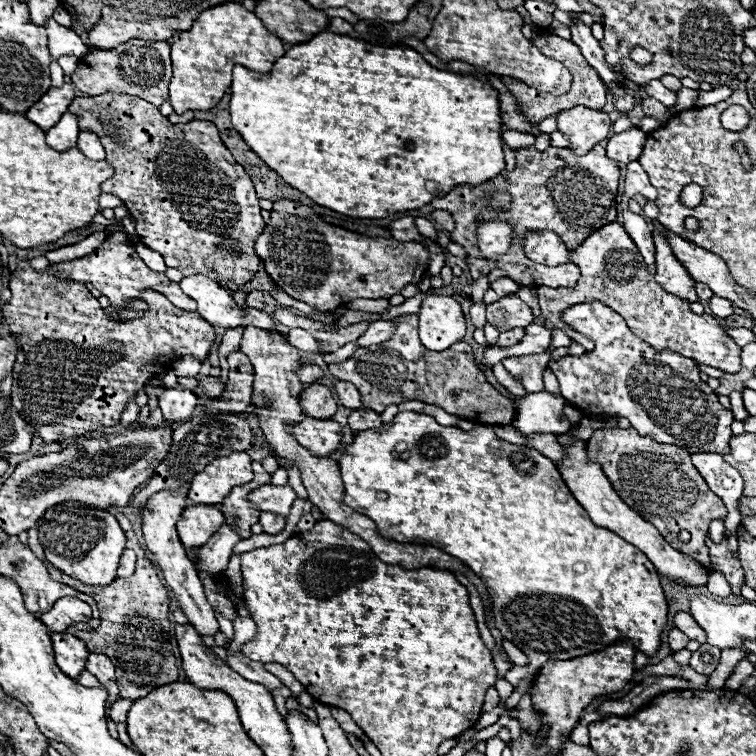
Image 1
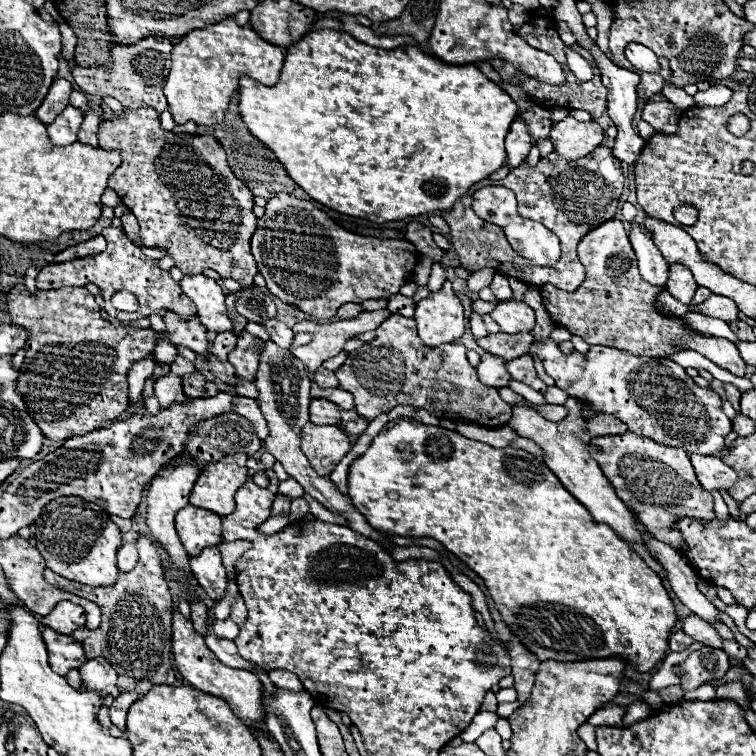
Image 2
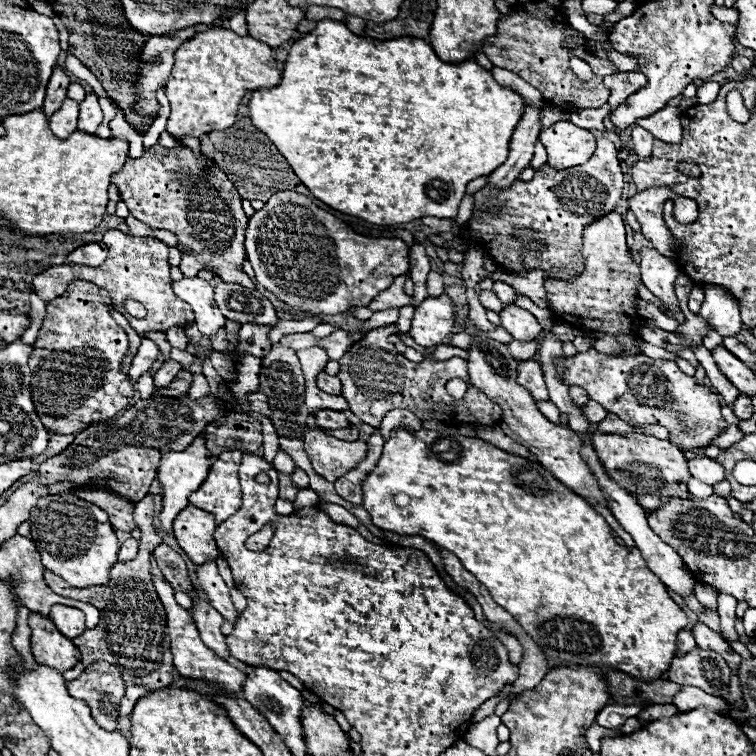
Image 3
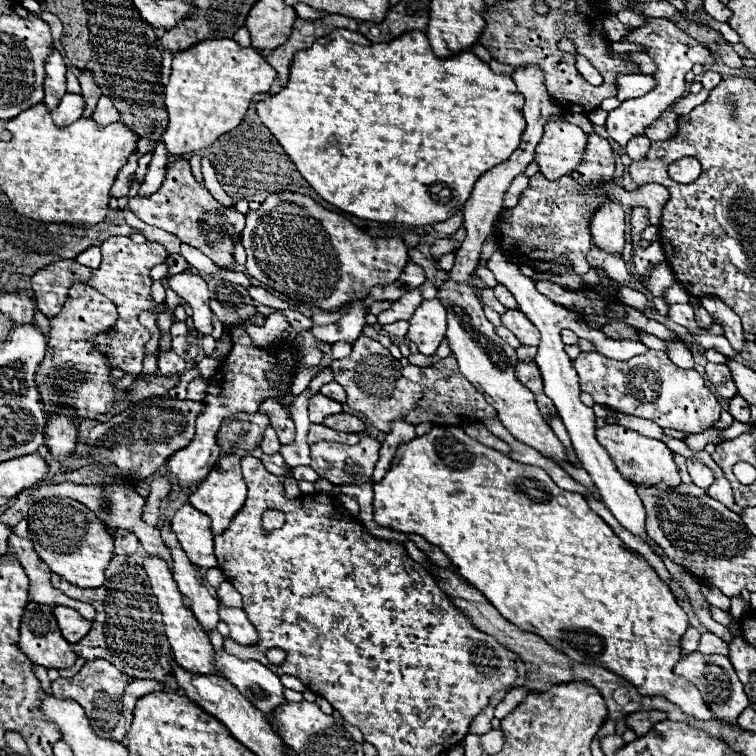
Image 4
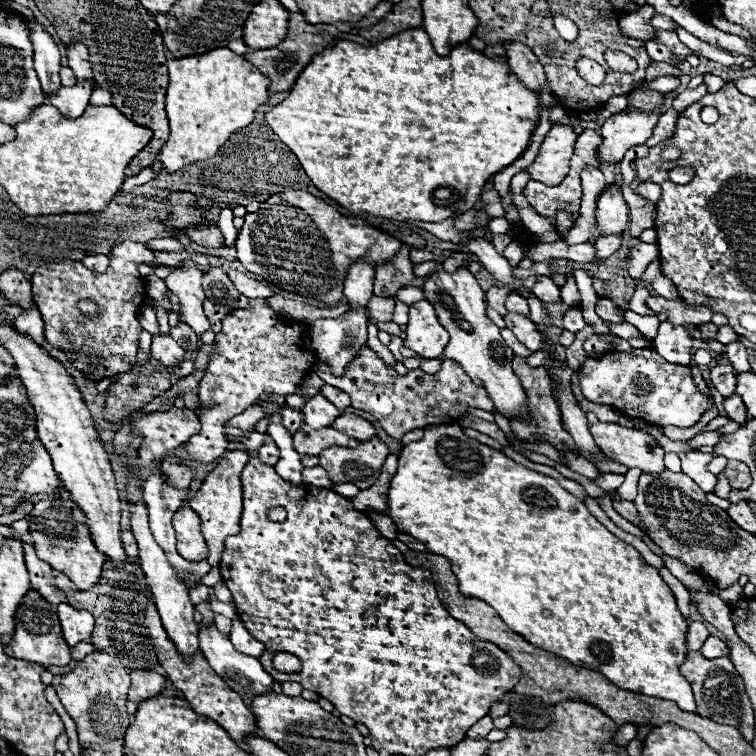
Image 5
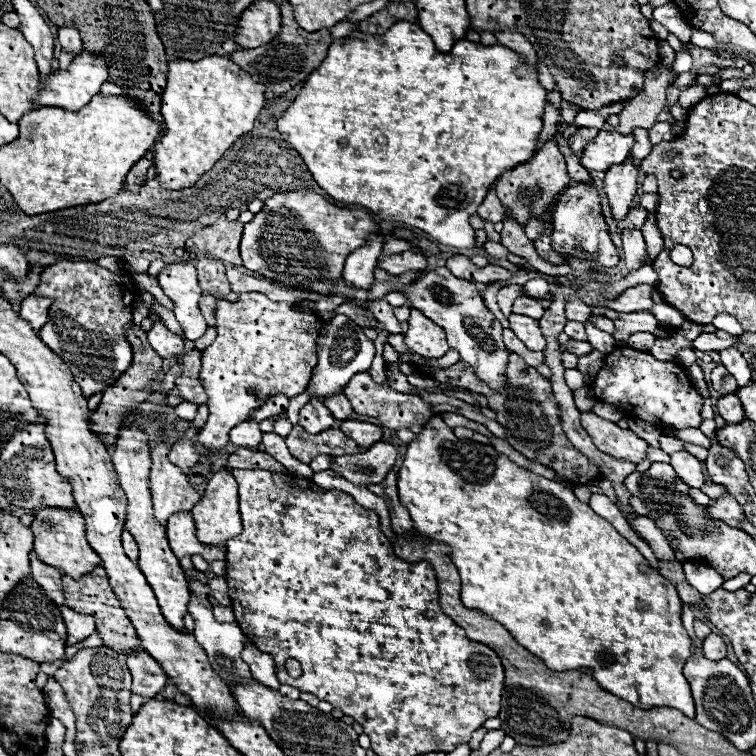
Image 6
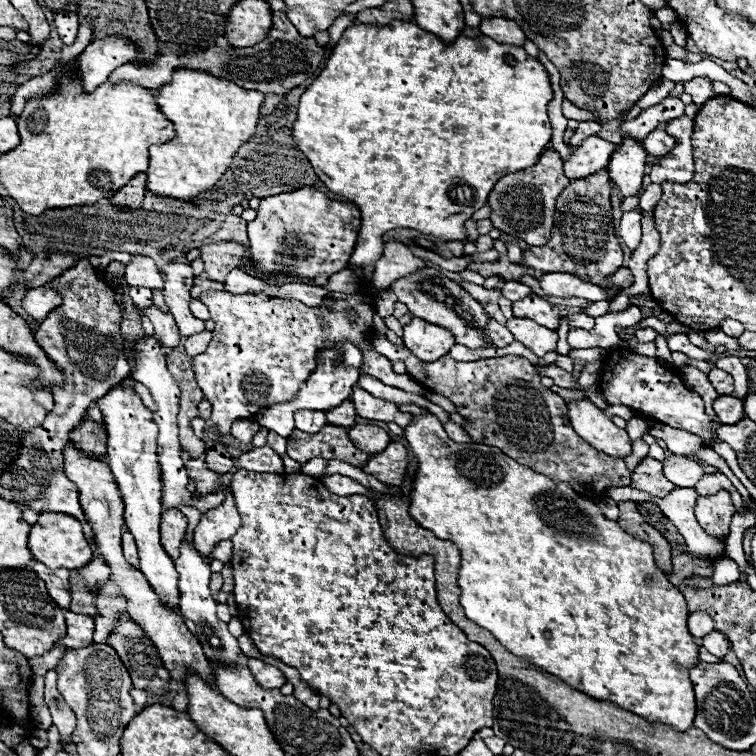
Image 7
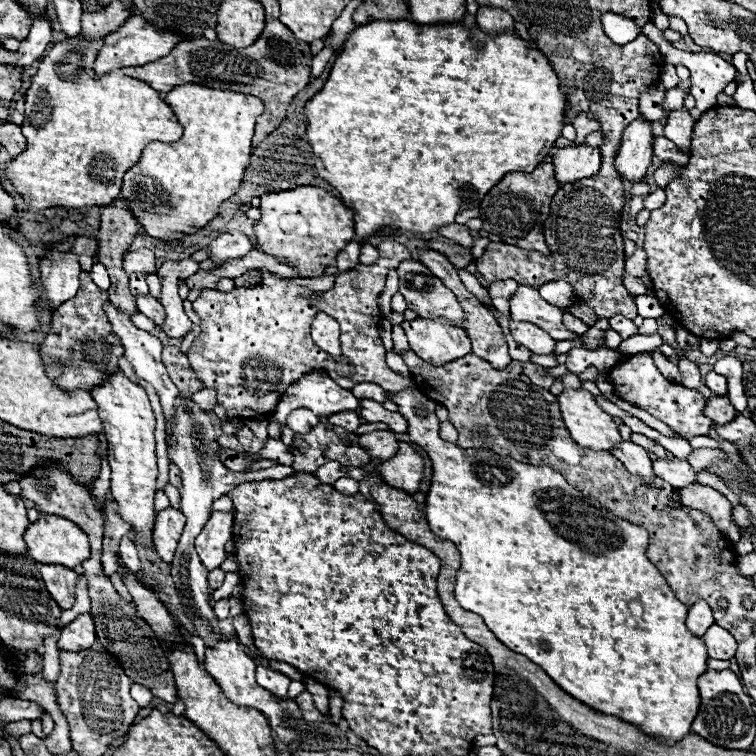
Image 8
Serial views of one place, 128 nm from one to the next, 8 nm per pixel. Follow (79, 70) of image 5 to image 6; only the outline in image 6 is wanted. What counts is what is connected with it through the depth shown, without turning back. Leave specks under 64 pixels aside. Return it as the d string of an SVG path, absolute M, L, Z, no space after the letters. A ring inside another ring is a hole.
M62 26L58 30L58 40L60 40L62 48L68 50L68 52L72 52L72 54L80 54L84 50L79 32L74 26Z

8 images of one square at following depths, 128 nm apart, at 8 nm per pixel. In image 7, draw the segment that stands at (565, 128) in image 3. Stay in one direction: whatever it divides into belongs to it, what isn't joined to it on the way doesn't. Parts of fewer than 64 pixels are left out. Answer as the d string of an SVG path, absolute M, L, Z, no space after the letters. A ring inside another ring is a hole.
M546 150L532 168L506 174L496 182L488 196L492 226L502 234L522 238L530 246L544 246L550 240L554 202L568 184L570 180L562 174L562 158L554 150Z

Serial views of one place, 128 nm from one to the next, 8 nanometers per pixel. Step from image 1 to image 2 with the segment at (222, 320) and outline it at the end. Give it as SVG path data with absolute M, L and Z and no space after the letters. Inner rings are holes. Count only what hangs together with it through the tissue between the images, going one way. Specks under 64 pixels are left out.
M202 274L184 276L180 280L180 288L196 304L198 318L208 332L232 330L232 322L228 320L228 314L226 314L224 292L214 280ZM266 320L266 322L262 322L264 326L266 326L266 330L270 332L270 338L272 338L272 342L276 342L280 348L290 348L292 346L292 342L294 342L294 332L292 332L292 328L288 328L284 322L280 322L280 320Z

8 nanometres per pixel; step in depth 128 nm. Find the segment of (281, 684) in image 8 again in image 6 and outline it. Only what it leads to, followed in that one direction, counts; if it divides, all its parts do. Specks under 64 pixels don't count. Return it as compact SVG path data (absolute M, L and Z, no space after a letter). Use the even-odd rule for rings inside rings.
M246 646L244 650L242 650L242 660L250 666L250 670L252 670L252 676L260 682L260 684L264 684L264 686L268 686L268 688L278 688L280 686L280 682L278 682L278 676L276 676L276 664L274 664L274 660L272 660L272 656L270 654L264 654L264 652L260 652L256 646Z

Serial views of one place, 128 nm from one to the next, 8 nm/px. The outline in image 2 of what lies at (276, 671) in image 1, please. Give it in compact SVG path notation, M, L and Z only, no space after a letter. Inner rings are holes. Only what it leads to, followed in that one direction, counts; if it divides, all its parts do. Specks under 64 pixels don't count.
M270 672L270 680L278 688L286 688L286 690L294 690L294 692L300 692L302 690L300 678L296 674L290 674L290 672Z

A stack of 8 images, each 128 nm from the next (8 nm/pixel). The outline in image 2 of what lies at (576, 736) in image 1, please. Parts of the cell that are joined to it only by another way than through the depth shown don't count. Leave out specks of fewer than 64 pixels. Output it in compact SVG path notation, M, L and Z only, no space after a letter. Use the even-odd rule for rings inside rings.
M582 724L582 726L578 728L578 736L586 742L588 750L596 750L596 730L594 730L594 726Z

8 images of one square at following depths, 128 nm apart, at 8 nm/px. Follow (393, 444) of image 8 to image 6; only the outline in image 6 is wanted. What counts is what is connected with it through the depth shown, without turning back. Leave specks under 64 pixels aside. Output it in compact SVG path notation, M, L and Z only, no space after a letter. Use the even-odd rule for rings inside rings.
M346 420L340 424L340 430L352 438L358 446L362 448L370 448L372 444L382 440L382 428L370 424L370 422L358 422L358 420Z

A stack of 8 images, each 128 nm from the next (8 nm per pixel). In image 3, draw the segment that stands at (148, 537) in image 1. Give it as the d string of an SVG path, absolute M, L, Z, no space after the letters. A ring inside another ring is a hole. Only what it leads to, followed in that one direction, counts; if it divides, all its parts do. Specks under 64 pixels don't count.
M204 432L182 452L170 452L162 458L160 462L160 470L158 470L158 480L162 482L162 488L164 488L164 508L158 516L160 520L160 526L164 532L172 532L172 522L174 518L178 516L178 512L182 508L186 508L188 504L188 496L192 492L198 490L198 486L202 486L202 482L206 480L208 476L208 470L214 462L214 456L210 454L210 450L206 448L206 438L204 438Z

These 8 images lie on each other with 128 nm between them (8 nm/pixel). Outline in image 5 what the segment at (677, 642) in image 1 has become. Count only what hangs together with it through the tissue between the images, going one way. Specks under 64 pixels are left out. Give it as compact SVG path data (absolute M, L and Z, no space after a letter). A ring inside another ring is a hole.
M690 622L690 628L688 628L688 650L700 650L708 636L710 636L710 632L706 630L706 626L702 622Z

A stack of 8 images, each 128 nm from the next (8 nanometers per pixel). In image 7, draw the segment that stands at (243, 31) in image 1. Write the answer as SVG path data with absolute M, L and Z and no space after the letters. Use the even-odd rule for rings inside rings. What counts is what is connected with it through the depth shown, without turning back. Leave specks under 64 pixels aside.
M194 70L174 72L172 82L160 88L158 106L174 124L176 138L148 148L150 164L146 170L146 190L184 202L194 202L198 194L212 190L218 178L230 170L232 156L254 136L262 102L262 92L242 90L234 82L218 80L212 74Z

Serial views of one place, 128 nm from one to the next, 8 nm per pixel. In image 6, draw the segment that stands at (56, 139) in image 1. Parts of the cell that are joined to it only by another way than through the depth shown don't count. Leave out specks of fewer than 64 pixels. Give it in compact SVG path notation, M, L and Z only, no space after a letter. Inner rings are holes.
M80 52L66 70L56 70L48 76L40 76L38 98L32 102L34 106L58 106L66 110L80 110L90 102L94 94L100 92L100 86L108 80L108 66L102 56L92 52Z

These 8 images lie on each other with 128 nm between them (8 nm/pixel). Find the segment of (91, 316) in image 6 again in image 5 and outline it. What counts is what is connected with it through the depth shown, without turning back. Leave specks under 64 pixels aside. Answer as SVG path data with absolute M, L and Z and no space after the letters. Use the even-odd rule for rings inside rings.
M122 242L114 246L114 250L108 254L110 266L102 274L94 274L88 270L82 262L60 262L60 264L46 264L40 266L32 276L32 294L34 304L42 312L42 318L46 322L44 338L64 352L68 362L90 382L100 382L104 378L112 378L120 372L130 370L130 366L136 362L138 352L138 336L140 336L140 324L138 324L138 310L146 298L146 282L138 274L138 264L154 264L154 252L148 250L142 244L136 242ZM80 300L92 300L98 306L98 316L86 318L82 316L78 302Z

